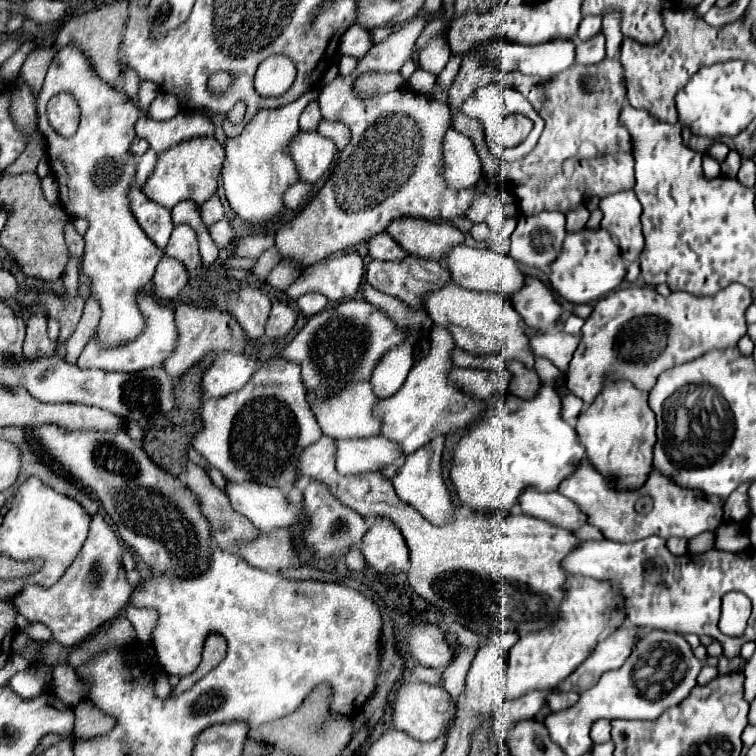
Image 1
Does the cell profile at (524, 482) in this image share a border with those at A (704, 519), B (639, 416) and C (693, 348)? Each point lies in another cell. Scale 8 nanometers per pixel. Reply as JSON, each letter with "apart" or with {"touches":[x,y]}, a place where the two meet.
{"A":{"touches":[569,476]},"B":{"touches":[580,442]},"C":{"touches":[565,381]}}

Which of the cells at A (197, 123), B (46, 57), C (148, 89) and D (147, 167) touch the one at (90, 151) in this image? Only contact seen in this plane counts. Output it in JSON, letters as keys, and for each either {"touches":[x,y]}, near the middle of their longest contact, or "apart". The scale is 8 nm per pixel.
{"A":{"touches":[134,126]},"B":{"touches":[46,73]},"C":{"touches":[139,107]},"D":{"touches":[136,170]}}

